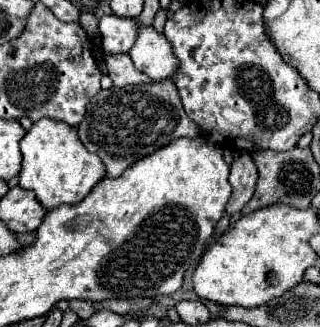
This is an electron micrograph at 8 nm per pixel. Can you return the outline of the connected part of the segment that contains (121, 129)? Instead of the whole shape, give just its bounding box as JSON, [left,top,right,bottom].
[77,79,201,177]

